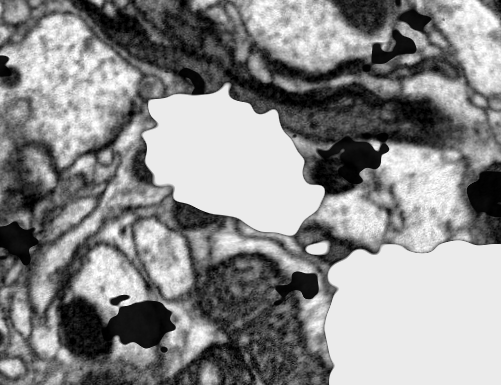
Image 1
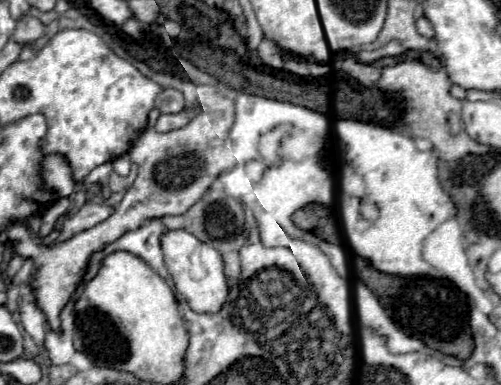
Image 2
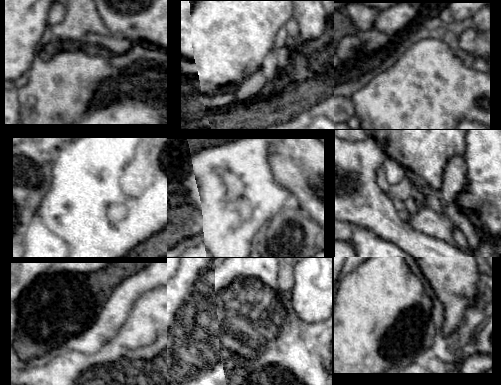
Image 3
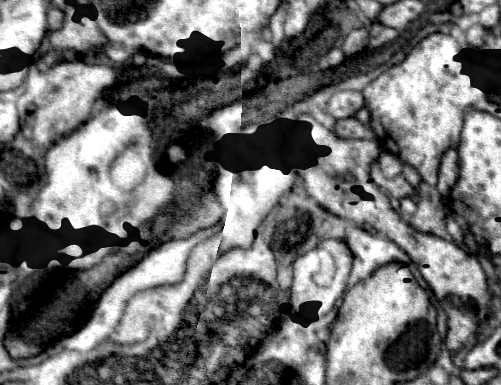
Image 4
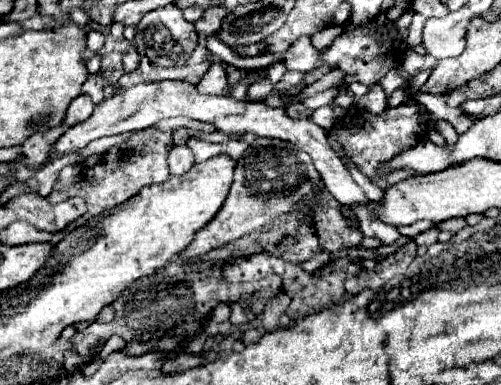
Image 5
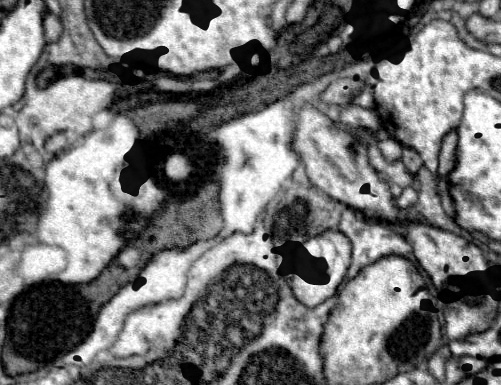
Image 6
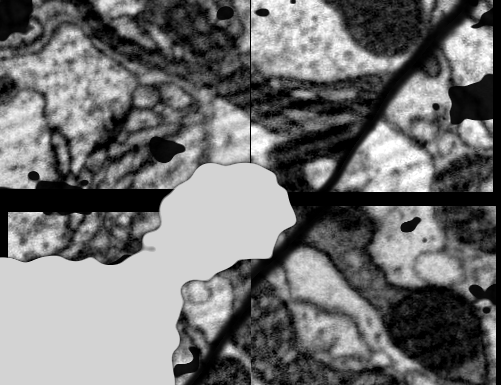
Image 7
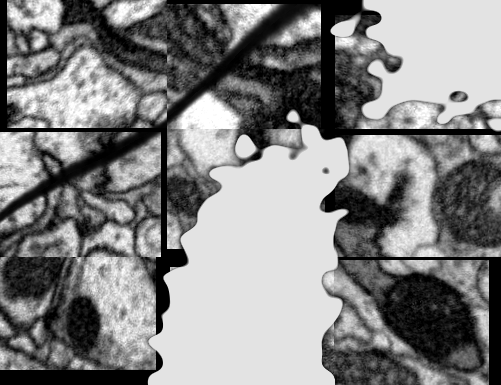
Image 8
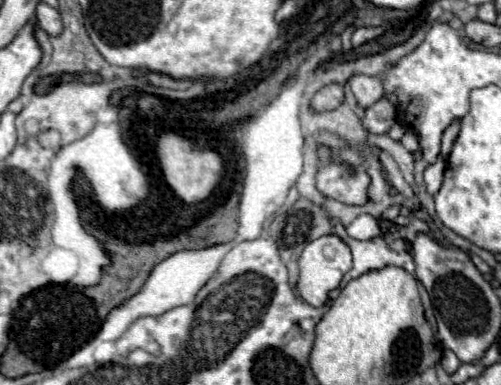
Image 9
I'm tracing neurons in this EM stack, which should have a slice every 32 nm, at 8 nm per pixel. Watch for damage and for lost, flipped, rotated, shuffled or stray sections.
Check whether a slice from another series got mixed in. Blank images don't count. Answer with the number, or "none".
5

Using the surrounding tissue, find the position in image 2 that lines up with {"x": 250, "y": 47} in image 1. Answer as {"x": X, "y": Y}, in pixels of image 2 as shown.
{"x": 261, "y": 35}

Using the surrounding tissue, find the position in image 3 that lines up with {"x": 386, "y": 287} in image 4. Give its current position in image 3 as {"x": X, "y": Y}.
{"x": 379, "y": 277}

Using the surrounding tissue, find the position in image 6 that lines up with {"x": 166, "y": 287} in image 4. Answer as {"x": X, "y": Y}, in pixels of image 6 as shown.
{"x": 165, "y": 301}

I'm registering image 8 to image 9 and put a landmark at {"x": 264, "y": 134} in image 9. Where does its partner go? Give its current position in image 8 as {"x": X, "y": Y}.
{"x": 214, "y": 116}

